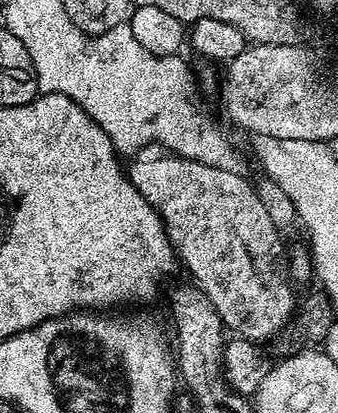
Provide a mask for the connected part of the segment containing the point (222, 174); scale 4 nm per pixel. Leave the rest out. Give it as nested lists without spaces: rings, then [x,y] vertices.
[[[145,151],[136,159],[130,161],[133,161],[131,163],[128,162],[127,165],[130,183],[136,187],[139,193],[151,203],[153,209],[157,210],[157,213],[162,217],[180,264],[182,261],[182,263],[189,268],[190,275],[188,276],[200,286],[203,292],[206,293],[207,298],[211,299],[212,303],[215,305],[215,311],[219,313],[219,317],[222,319],[224,328],[228,330],[230,334],[231,332],[238,333],[238,338],[246,341],[265,343],[268,342],[278,330],[284,329],[286,325],[290,324],[291,318],[295,312],[295,301],[293,305],[292,293],[283,285],[269,285],[273,281],[273,254],[277,251],[277,236],[279,236],[279,230],[275,223],[271,221],[266,208],[263,207],[263,202],[257,194],[256,188],[254,188],[252,184],[249,186],[248,176],[240,173],[232,173],[231,171],[219,171],[219,167],[207,167],[207,163],[197,163],[186,157],[180,157],[178,153],[170,153],[168,151]]]

